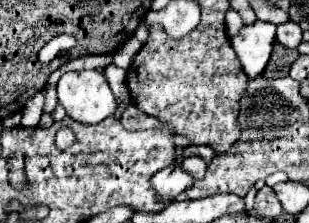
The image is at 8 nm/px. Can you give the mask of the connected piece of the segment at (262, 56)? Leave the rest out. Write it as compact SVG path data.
M256 20L256 24L252 26L244 26L244 32L240 32L230 40L248 78L262 74L262 70L268 64L274 40L276 26L262 20Z

